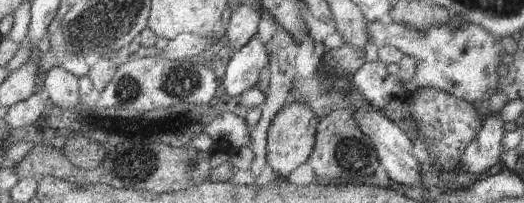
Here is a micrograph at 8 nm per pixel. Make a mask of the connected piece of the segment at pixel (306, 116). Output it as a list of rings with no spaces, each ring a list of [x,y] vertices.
[[[294,98],[276,113],[268,131],[268,163],[276,175],[287,178],[298,167],[308,163],[315,151],[319,120],[309,104]]]

